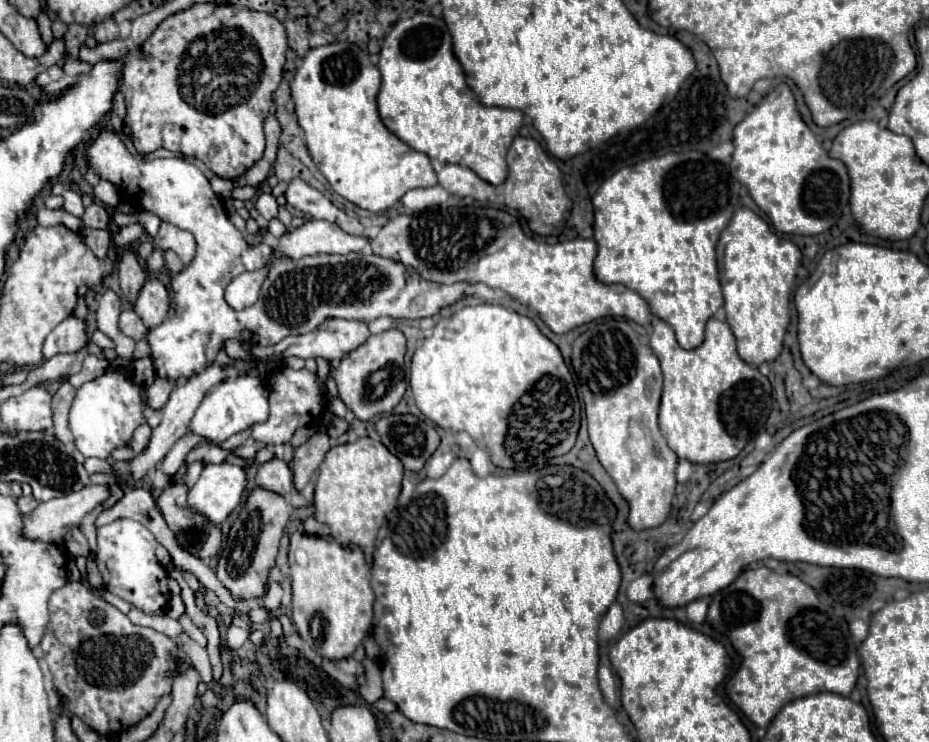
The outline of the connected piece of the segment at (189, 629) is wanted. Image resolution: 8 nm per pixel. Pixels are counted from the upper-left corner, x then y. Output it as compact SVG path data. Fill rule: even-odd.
M184 613L182 614L182 616L180 616L178 620L181 626L183 626L182 628L190 636L190 638L192 638L199 645L205 648L207 645L206 636L204 635L202 630L200 630L200 628L194 625L192 620L189 618L189 616L186 613Z

